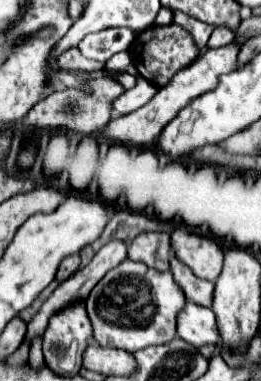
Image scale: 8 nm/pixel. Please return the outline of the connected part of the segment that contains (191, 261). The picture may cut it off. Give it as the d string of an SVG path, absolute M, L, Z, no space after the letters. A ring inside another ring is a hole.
M176 228L176 232L172 232L172 248L198 278L214 282L220 276L224 254L214 238L200 236L188 228Z

